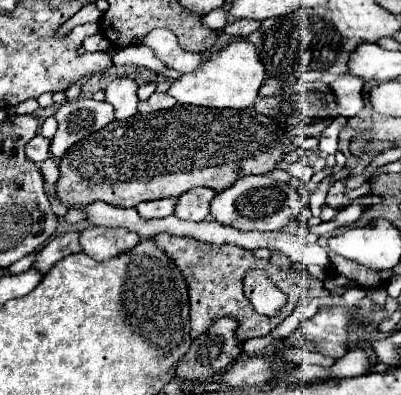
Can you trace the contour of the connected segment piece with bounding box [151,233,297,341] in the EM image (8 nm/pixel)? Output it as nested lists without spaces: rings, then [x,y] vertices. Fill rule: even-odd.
[[[159,233],[155,237],[151,237],[155,241],[155,245],[167,253],[167,257],[177,265],[177,269],[181,269],[187,285],[189,285],[189,303],[191,303],[191,337],[197,339],[201,333],[205,333],[211,325],[213,319],[217,317],[235,317],[239,321],[239,329],[237,329],[237,337],[247,341],[251,337],[263,337],[267,333],[271,333],[271,329],[275,329],[275,325],[279,323],[279,319],[287,317],[289,313],[281,313],[277,317],[265,317],[259,315],[253,305],[249,303],[249,299],[243,293],[243,279],[251,269],[263,269],[269,279],[275,283],[285,283],[285,285],[297,285],[297,283],[289,283],[289,279],[283,279],[283,271],[279,271],[275,265],[255,259],[251,255],[251,251],[235,247],[235,245],[211,245],[211,243],[201,243],[193,237],[173,237],[167,233]]]

